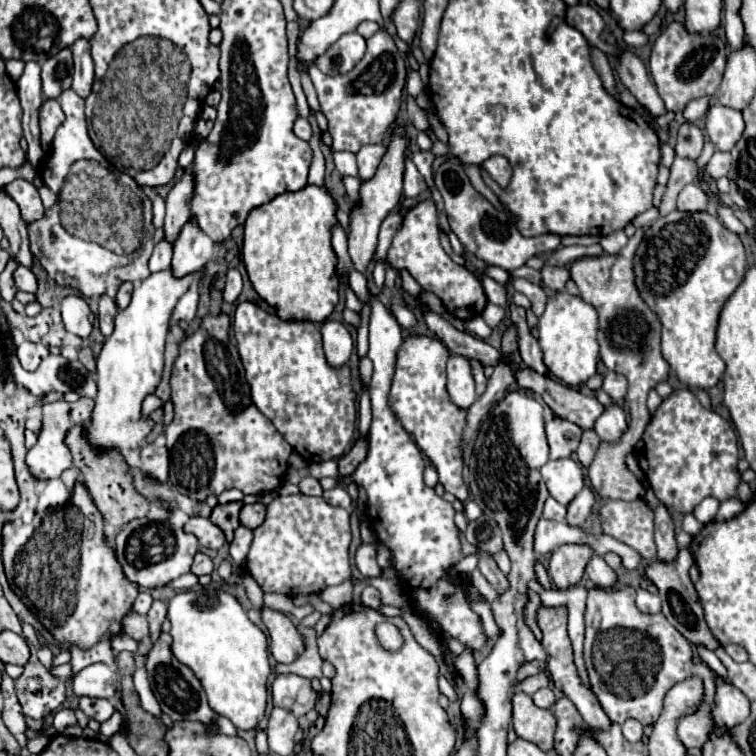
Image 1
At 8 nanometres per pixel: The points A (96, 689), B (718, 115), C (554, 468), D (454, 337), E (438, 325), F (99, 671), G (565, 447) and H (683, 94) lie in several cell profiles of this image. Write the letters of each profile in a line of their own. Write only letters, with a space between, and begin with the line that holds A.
A F
B
C
D E
G
H

